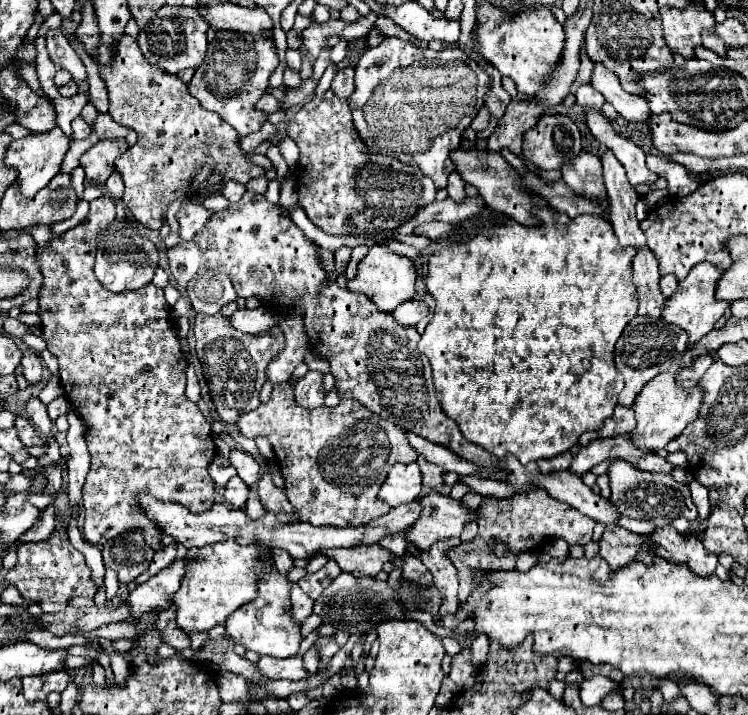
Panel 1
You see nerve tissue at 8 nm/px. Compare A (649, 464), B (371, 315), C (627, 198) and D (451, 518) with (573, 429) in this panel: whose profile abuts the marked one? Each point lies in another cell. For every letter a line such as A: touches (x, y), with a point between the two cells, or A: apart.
A: apart
B: touches (441, 406)
C: touches (618, 239)
D: apart

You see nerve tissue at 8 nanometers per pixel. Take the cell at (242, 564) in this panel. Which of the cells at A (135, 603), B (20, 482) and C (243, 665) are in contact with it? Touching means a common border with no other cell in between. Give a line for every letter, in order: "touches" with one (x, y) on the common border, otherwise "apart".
A: touches (181, 578)
B: apart
C: touches (215, 626)

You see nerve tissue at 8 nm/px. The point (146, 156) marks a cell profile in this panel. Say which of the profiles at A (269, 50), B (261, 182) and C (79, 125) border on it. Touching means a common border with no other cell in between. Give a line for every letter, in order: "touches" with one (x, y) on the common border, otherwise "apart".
A: touches (212, 111)
B: touches (252, 177)
C: apart

